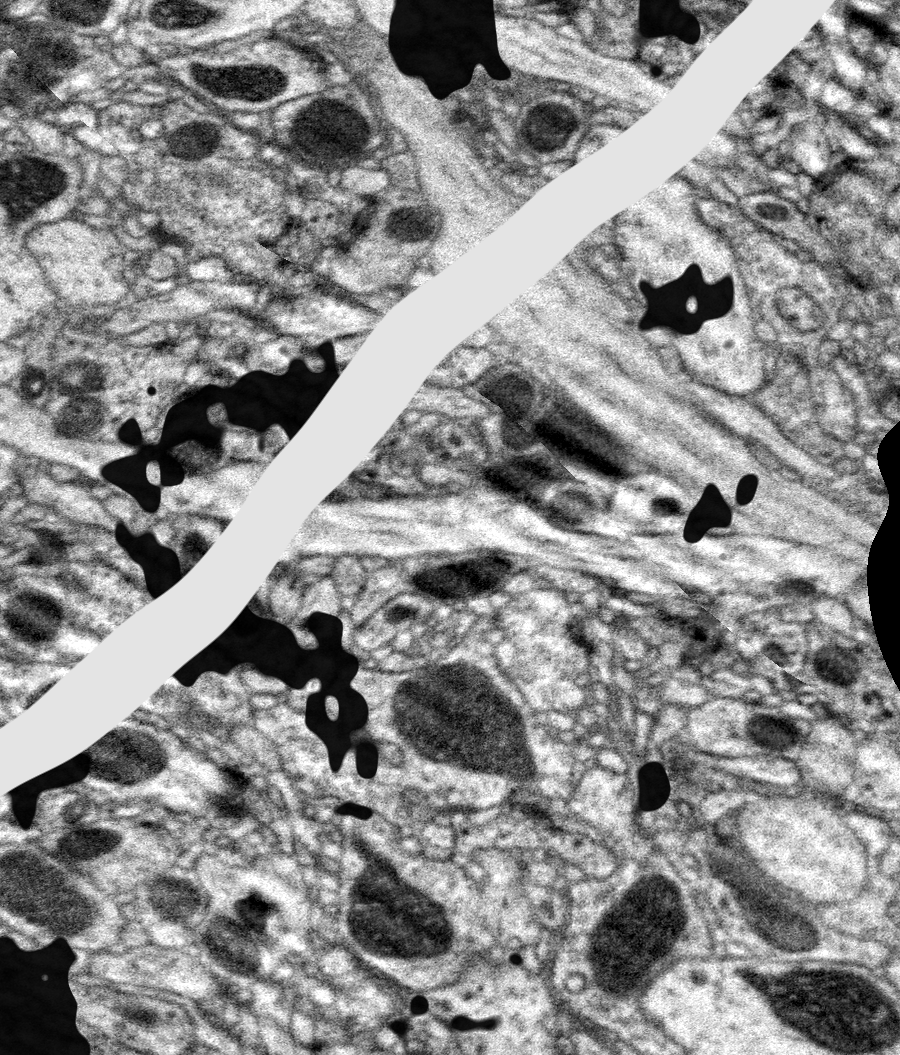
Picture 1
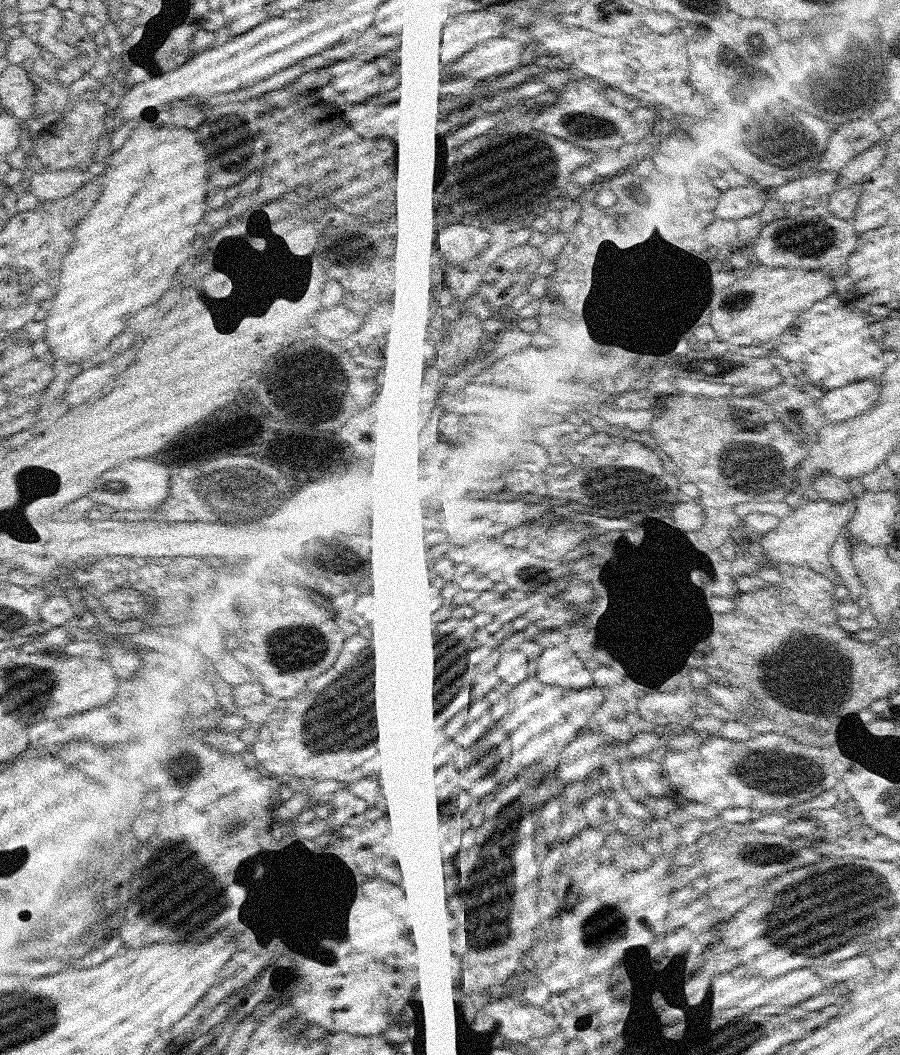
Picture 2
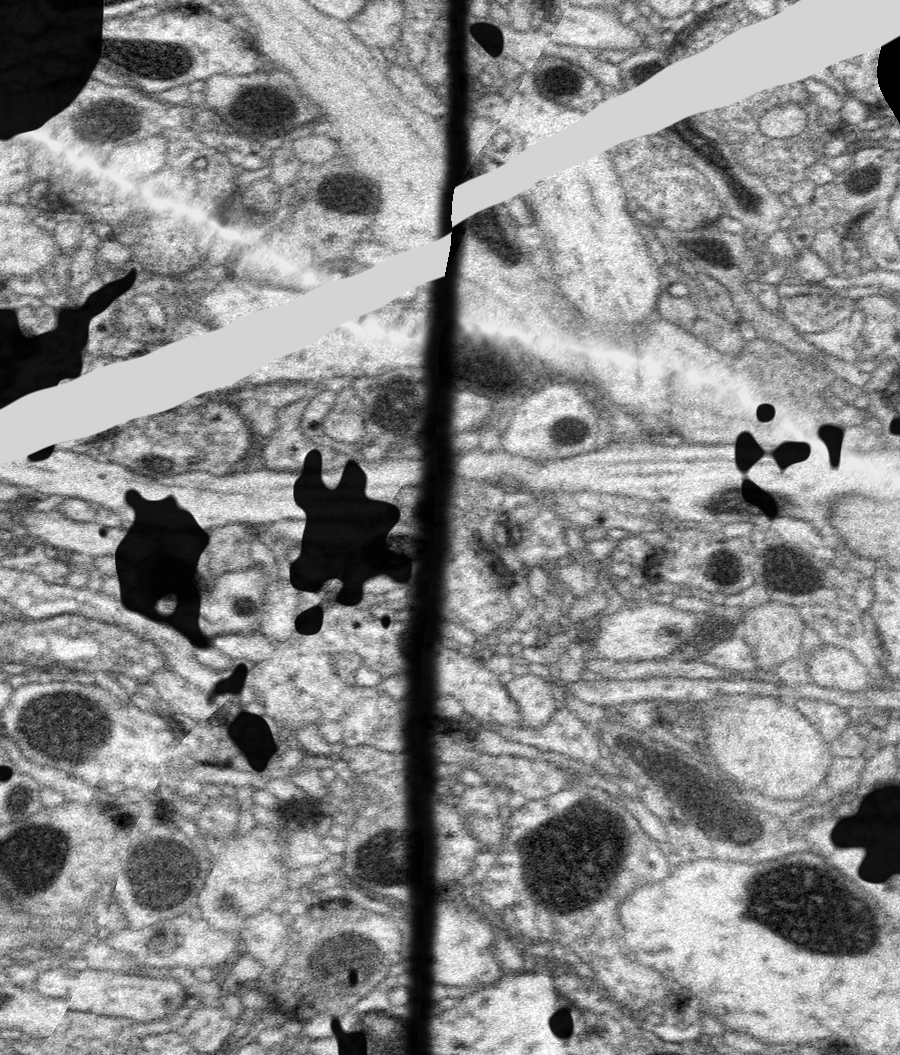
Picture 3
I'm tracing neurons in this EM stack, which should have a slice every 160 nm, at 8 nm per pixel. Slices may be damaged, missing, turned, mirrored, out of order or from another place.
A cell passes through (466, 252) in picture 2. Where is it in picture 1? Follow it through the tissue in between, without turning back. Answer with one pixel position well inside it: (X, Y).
(356, 181)

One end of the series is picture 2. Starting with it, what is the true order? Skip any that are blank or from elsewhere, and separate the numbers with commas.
2, 1, 3

